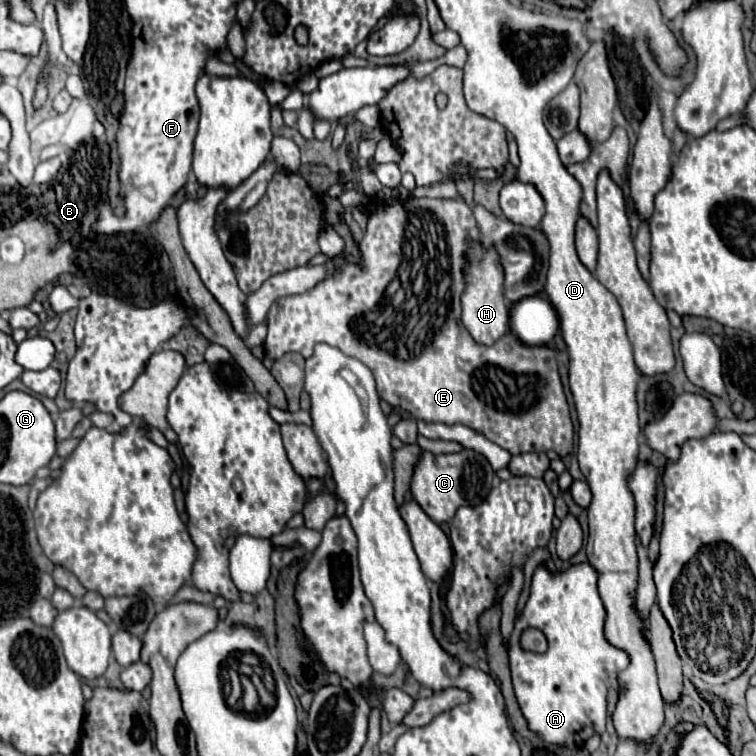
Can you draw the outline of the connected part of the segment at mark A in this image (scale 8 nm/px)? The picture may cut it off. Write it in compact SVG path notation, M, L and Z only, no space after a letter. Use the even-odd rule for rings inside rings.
M591 563L569 565L565 571L549 571L545 565L537 565L531 579L531 593L521 615L515 619L513 633L509 637L509 665L513 675L515 695L521 701L521 713L525 715L529 729L547 743L553 743L565 751L573 751L581 747L591 735L601 735L605 731L607 719L607 691L613 687L619 693L623 691L617 675L629 665L629 655L617 647L613 647L605 639L605 607L597 591L597 571ZM535 627L541 629L549 641L549 649L545 653L531 653L519 647L519 635L523 629Z

